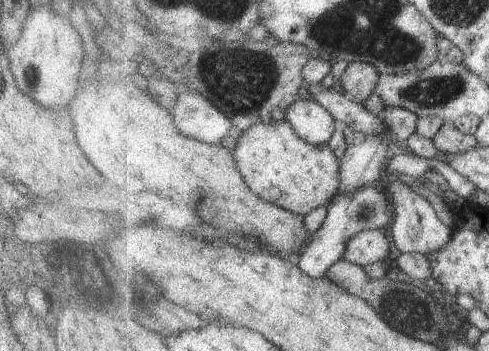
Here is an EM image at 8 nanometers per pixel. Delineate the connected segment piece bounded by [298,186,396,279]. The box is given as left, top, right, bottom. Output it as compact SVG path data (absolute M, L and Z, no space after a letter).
M365 186L357 192L341 192L339 196L335 196L327 206L323 224L311 235L311 242L300 256L298 266L303 272L311 278L323 278L334 264L345 258L346 246L363 230L386 231L387 226L394 222L396 211L393 200L391 204L381 189L381 186Z

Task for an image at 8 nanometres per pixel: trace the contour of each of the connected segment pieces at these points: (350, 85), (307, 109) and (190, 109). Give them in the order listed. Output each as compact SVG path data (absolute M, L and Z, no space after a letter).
M359 61L348 64L338 85L347 97L361 104L374 93L381 78L376 65Z
M314 100L291 104L286 119L303 140L316 145L328 144L341 126L331 112Z
M187 90L177 97L170 110L177 130L183 134L210 145L220 145L221 140L233 136L240 138L233 120L221 112L209 98L201 92Z

